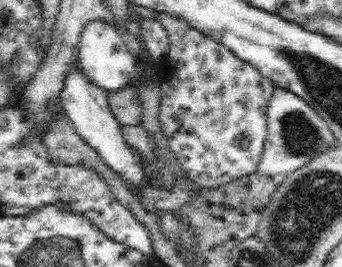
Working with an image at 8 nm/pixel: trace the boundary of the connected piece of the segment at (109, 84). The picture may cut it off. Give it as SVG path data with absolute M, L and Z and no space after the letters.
M92 19L86 23L80 36L78 62L84 75L106 92L116 91L128 85L138 86L142 79L118 28L103 19Z

